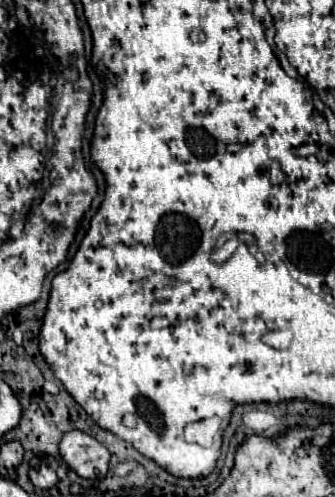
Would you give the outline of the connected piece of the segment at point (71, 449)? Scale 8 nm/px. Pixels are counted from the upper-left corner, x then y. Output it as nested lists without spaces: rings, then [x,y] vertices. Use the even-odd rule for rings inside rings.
[[[69,431],[59,443],[63,461],[85,479],[101,479],[109,469],[109,451],[83,431]]]

